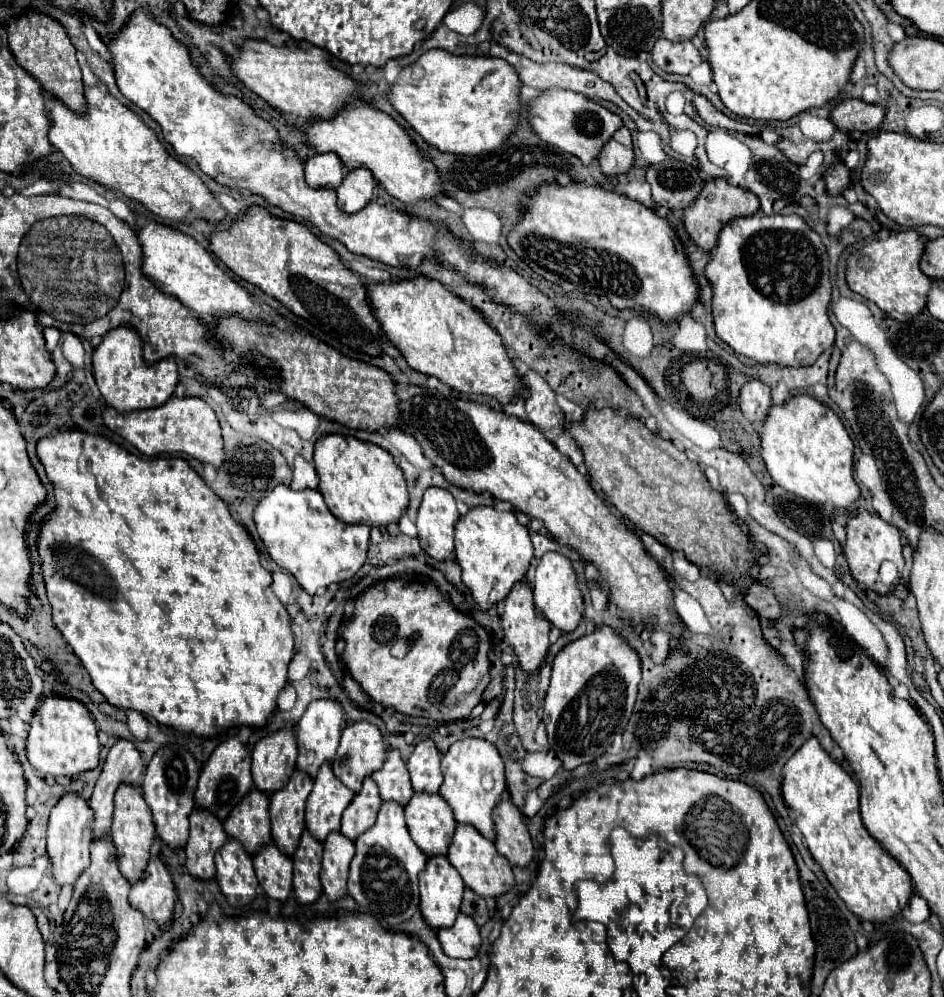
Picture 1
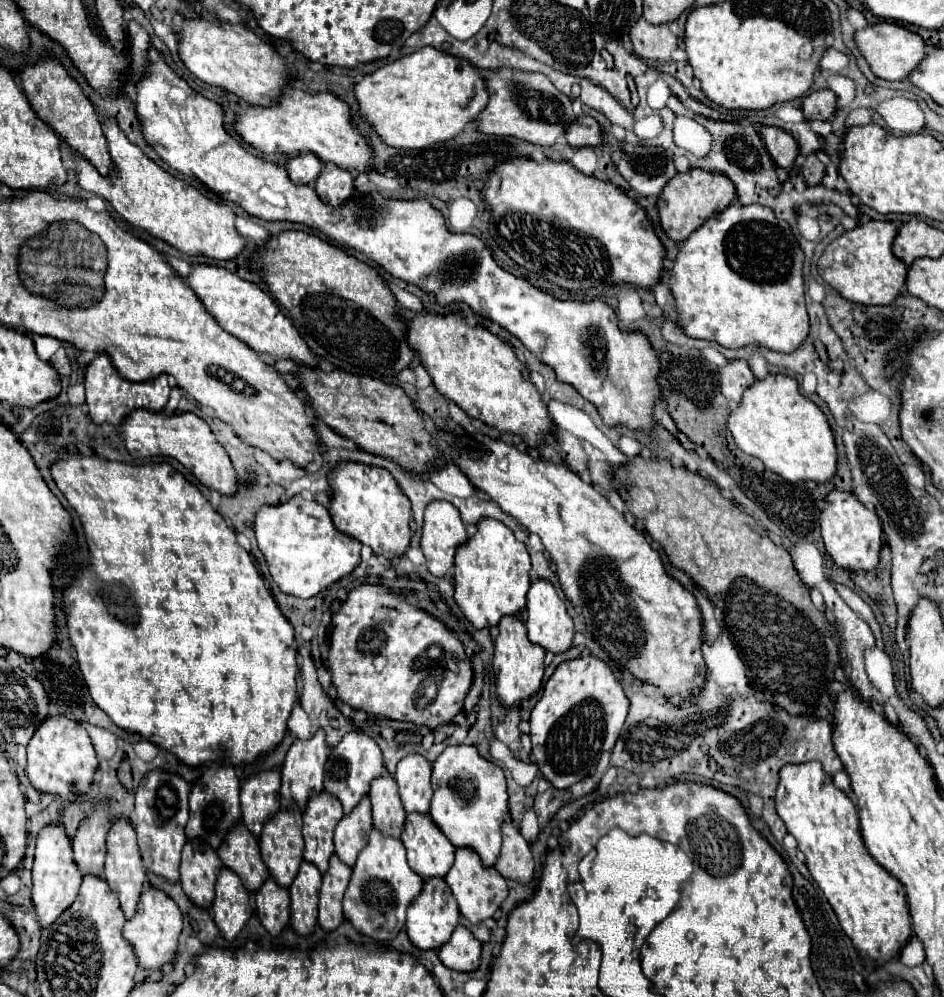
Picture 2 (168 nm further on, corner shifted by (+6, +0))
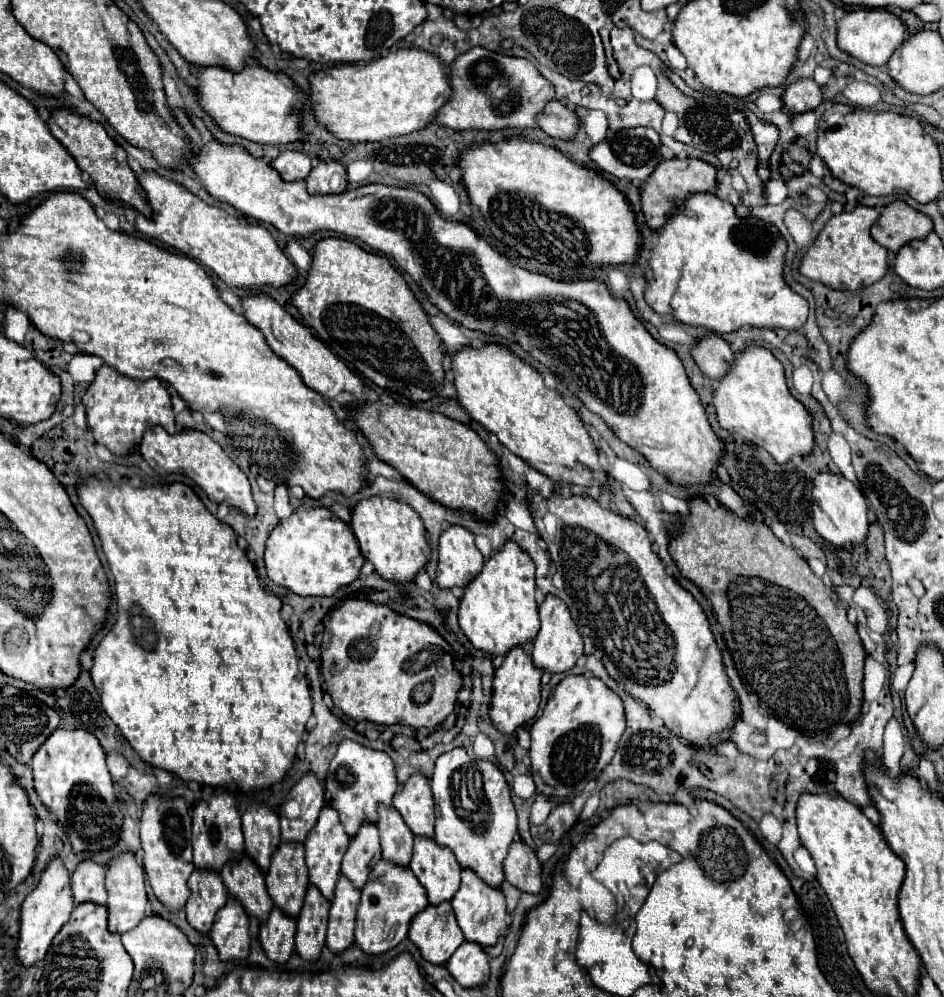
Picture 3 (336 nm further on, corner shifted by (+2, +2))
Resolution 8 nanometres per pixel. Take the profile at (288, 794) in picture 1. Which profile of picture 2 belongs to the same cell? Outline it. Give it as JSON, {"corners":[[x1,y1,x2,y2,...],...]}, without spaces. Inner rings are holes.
{"corners":[[291,807,271,817,261,833,261,857,269,869,271,879,289,889,293,877,303,861,303,837,301,837,301,811]]}

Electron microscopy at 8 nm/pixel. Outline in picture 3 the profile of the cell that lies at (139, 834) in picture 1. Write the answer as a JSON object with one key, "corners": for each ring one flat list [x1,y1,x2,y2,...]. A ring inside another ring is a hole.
{"corners":[[131,851,119,853,109,865,107,865,107,881,105,881,109,899,109,929,115,933,131,931,139,925,139,921,147,915,147,891,145,891,145,869,139,861,139,857]]}

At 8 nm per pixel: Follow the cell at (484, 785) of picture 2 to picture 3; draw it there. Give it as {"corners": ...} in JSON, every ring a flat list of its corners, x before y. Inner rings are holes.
{"corners":[[457,747,437,759,431,789,437,815,435,841,449,847,461,867,473,869,485,883,499,887,503,859,517,833,517,815,503,771,491,761,471,759,463,747]]}

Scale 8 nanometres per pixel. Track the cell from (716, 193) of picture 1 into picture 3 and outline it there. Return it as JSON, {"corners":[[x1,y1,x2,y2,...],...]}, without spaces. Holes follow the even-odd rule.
{"corners":[[695,157,687,159,665,159,647,183,641,187,641,203,645,221,651,229,661,229,669,221,669,211,677,207,677,203,685,203,685,199,693,193,713,193,717,189,717,169,711,163,705,163]]}

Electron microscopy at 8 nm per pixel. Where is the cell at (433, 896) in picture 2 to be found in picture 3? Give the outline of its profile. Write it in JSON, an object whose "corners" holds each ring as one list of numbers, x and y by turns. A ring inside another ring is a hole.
{"corners":[[449,901,427,905,423,911,419,911,419,915,411,921,409,939,419,947,427,961,439,965,445,965,455,949,465,941]]}

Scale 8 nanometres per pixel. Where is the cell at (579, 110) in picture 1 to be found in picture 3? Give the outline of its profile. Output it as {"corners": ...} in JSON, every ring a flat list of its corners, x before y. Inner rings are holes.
{"corners":[[473,47,465,55,457,57,451,65,453,99,437,115,437,123,443,123,455,131,499,131,499,129,535,129,537,117,545,109,545,103,555,99,555,87,539,75,537,67,527,59,509,57,483,47]]}

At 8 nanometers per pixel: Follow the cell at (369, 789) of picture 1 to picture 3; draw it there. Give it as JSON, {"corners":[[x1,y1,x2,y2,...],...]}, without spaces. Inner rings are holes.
{"corners":[[363,823,361,831,349,839,347,851,343,855,341,863,341,873,345,873,347,879,355,883,355,887,363,887,369,875,369,869,373,867,375,859,381,855,379,847,379,833,373,823]]}

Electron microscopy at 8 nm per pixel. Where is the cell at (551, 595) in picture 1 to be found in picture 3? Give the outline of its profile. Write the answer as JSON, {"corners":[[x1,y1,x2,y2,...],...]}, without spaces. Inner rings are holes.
{"corners":[[547,595,545,601,539,605,539,617,541,617,541,629,539,629,537,637,533,639,533,663,537,667,541,667,545,671,553,671,553,673,571,669,583,653,583,639,577,631,575,621,571,619,567,605,559,597]]}

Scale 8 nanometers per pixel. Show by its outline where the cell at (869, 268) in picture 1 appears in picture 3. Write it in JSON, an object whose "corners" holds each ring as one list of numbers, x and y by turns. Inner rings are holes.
{"corners":[[863,205,851,213,843,211,841,215,833,215,815,243,807,249,799,267,801,275,821,281,827,287,837,287,839,291,861,291,881,281,889,271,889,253,871,237,871,227,877,217,877,209]]}

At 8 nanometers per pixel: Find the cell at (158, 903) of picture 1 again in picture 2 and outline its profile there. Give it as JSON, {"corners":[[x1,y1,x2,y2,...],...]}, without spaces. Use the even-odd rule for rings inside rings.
{"corners":[[147,887,145,893,141,895,133,921,127,921,123,927,123,939,131,943,135,955,137,955,137,963,147,971,145,979,155,981,157,973,161,973,167,963,175,963,177,953,179,953,181,929,183,929,181,911,173,903,173,899,169,899,163,891,159,891,155,887]]}

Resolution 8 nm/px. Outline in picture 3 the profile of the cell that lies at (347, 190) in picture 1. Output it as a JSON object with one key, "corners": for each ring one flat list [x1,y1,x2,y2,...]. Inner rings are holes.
{"corners":[[321,161,305,179,307,191,315,193,343,193,347,189,347,169,339,161]]}

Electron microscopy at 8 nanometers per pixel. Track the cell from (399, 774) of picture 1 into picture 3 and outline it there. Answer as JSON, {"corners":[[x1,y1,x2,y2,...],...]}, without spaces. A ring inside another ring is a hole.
{"corners":[[379,807,377,829,381,835,383,859,395,865,407,865,413,853,413,831,401,819,395,807]]}

